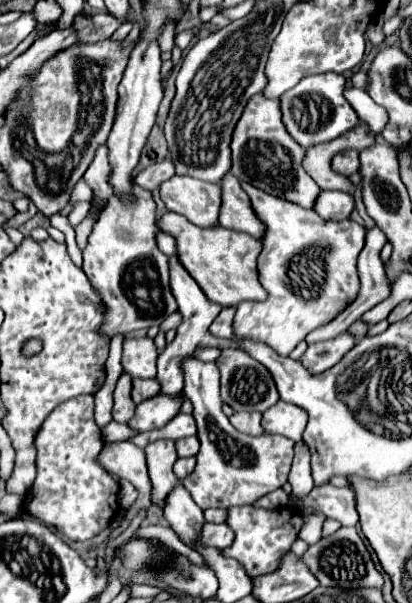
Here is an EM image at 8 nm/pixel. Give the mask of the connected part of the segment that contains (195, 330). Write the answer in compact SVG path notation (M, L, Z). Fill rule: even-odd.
M157 233L157 245L159 249L171 257L171 291L177 299L179 305L179 313L183 317L181 325L177 327L177 337L165 347L165 351L159 355L157 359L157 379L161 381L161 391L167 395L177 395L183 391L183 381L185 381L185 373L183 373L183 361L193 357L193 353L197 351L197 347L217 347L217 349L241 349L241 345L237 341L227 341L227 339L219 339L215 335L209 333L209 325L213 321L213 315L217 315L223 307L209 303L203 295L203 291L199 289L199 285L193 281L193 277L181 267L181 263L175 257L175 243L171 235L165 233Z

